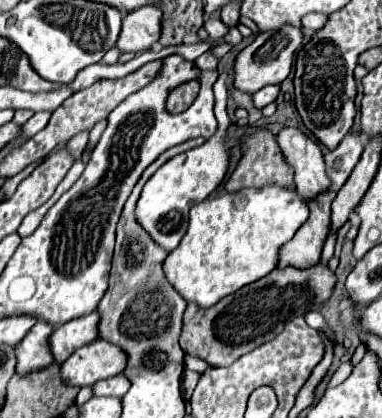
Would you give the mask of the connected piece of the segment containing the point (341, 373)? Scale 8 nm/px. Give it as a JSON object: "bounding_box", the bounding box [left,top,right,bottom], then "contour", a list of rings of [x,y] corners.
{"bounding_box":[330,362,352,388],"contour":[[[344,362],[336,372],[334,372],[334,376],[332,376],[332,380],[330,380],[330,388],[332,386],[338,386],[338,384],[342,384],[348,376],[350,376],[350,372],[352,372],[352,364],[350,362]]]}

